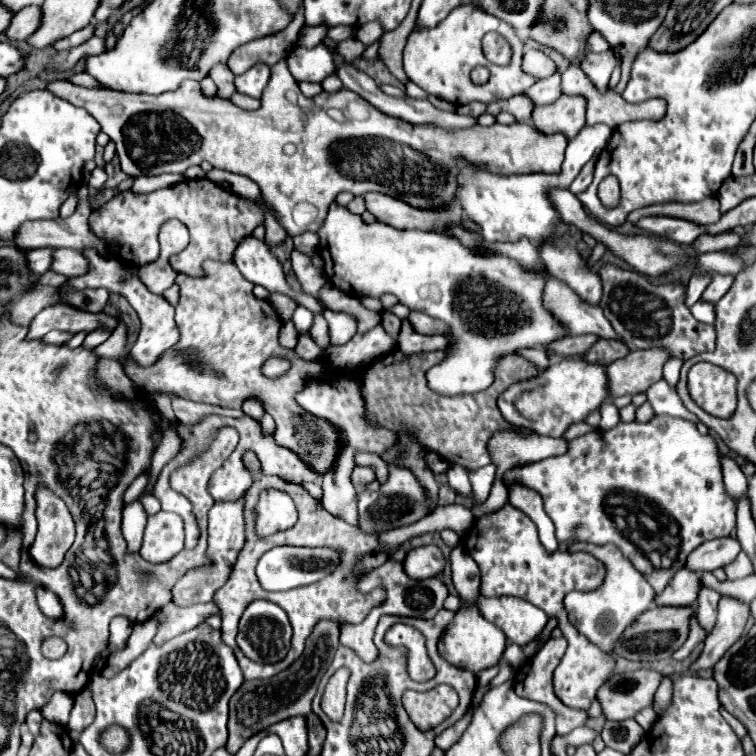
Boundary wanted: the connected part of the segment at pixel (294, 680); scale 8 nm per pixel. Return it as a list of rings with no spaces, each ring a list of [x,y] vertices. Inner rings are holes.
[[[320,620],[312,634],[306,640],[306,648],[302,656],[290,664],[290,668],[282,670],[280,674],[266,678],[266,680],[244,680],[244,684],[234,692],[230,700],[230,720],[228,720],[228,752],[236,754],[242,744],[256,732],[266,730],[268,726],[286,720],[290,716],[308,716],[312,714],[312,698],[318,690],[320,678],[324,676],[326,668],[330,666],[338,642],[340,626],[332,620]]]

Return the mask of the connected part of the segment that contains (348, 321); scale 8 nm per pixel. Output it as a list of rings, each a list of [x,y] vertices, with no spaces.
[[[326,310],[324,318],[330,326],[330,338],[334,338],[334,344],[346,344],[354,334],[356,334],[356,322],[352,316],[344,312],[332,312]]]

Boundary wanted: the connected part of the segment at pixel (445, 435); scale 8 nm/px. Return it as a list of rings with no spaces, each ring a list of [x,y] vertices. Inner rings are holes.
[[[392,350],[384,356],[384,360],[368,364],[366,368],[360,370],[358,376],[366,408],[372,420],[394,432],[400,430],[400,426],[410,428],[418,436],[420,444],[438,452],[450,464],[458,464],[466,470],[478,470],[492,462],[492,458],[488,456],[488,436],[492,436],[492,432],[498,432],[500,428],[516,428],[514,424],[508,424],[500,414],[496,406],[498,396],[512,384],[538,376],[538,370],[534,364],[520,358],[518,354],[500,356],[494,372],[494,382],[484,392],[440,396],[426,386],[424,374],[444,356],[446,356],[444,350],[414,356],[404,356],[400,354],[400,350]]]

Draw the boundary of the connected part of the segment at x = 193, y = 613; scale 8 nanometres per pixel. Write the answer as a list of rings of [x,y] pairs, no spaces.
[[[216,602],[196,604],[196,606],[188,606],[188,608],[178,608],[174,604],[166,604],[160,612],[154,614],[156,618],[162,618],[158,634],[154,636],[154,644],[164,644],[170,638],[196,628],[210,614],[220,614],[220,608],[216,608]]]

